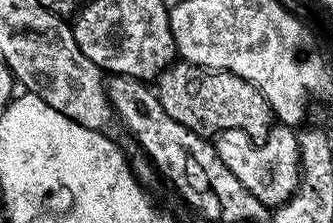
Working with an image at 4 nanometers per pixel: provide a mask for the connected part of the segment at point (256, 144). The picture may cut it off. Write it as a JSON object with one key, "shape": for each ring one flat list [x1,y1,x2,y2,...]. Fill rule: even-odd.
{"shape":[[276,123,257,139,245,129,224,129,215,134,218,159,234,171,238,181,266,206,277,207,295,196,301,182,299,139,293,126]]}

